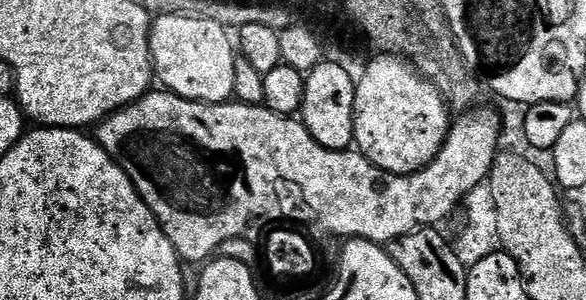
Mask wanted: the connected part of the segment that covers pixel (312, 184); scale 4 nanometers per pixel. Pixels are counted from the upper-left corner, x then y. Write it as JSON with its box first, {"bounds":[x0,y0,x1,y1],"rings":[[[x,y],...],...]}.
{"bounds":[96,88,502,264],"rings":[[[165,88],[151,89],[150,93],[144,95],[140,100],[123,106],[115,114],[109,114],[106,118],[103,118],[96,126],[96,131],[98,130],[96,141],[98,145],[104,148],[104,152],[108,152],[108,156],[112,156],[112,160],[116,165],[130,177],[132,184],[148,204],[148,208],[152,208],[160,228],[164,228],[164,236],[168,236],[168,240],[172,240],[172,244],[183,263],[199,262],[199,264],[202,264],[211,256],[217,255],[220,244],[224,244],[228,240],[242,238],[253,243],[260,241],[260,238],[262,240],[268,232],[266,224],[276,220],[276,218],[290,218],[290,220],[300,220],[300,222],[306,222],[306,224],[312,224],[312,226],[322,226],[326,232],[314,232],[316,236],[324,236],[330,230],[334,234],[355,234],[365,239],[373,239],[379,244],[395,242],[396,239],[411,234],[414,230],[437,227],[442,224],[438,222],[444,221],[457,206],[459,209],[463,205],[465,198],[477,185],[485,183],[489,179],[494,157],[500,152],[498,141],[502,138],[502,122],[498,119],[497,112],[478,109],[471,109],[461,117],[463,119],[459,123],[457,121],[454,125],[451,125],[450,133],[446,135],[446,142],[442,145],[442,151],[424,169],[417,170],[415,174],[393,174],[387,170],[381,170],[379,166],[369,162],[361,152],[354,148],[349,150],[324,148],[310,135],[308,128],[302,125],[297,117],[272,112],[265,104],[250,106],[246,102],[237,100],[221,102],[220,104],[208,104],[207,102],[188,100],[179,94],[171,94]]]}

